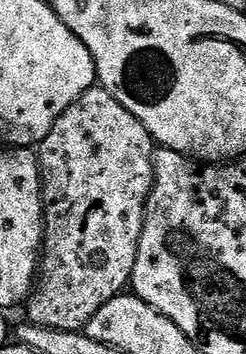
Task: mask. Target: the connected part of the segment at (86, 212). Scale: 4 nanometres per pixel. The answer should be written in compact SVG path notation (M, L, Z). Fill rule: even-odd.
M102 88L87 90L81 98L74 100L62 116L50 128L48 135L38 147L38 161L40 164L40 185L42 187L42 197L44 199L44 245L42 247L42 257L38 263L38 281L27 299L28 306L27 321L34 326L45 326L55 330L79 330L83 331L88 325L90 316L102 308L110 300L114 300L118 295L125 293L126 287L131 283L132 273L134 272L134 260L138 256L138 244L142 236L142 224L144 223L144 206L148 203L148 193L152 190L154 180L154 143L150 132L139 122L133 114L126 112L110 92Z

